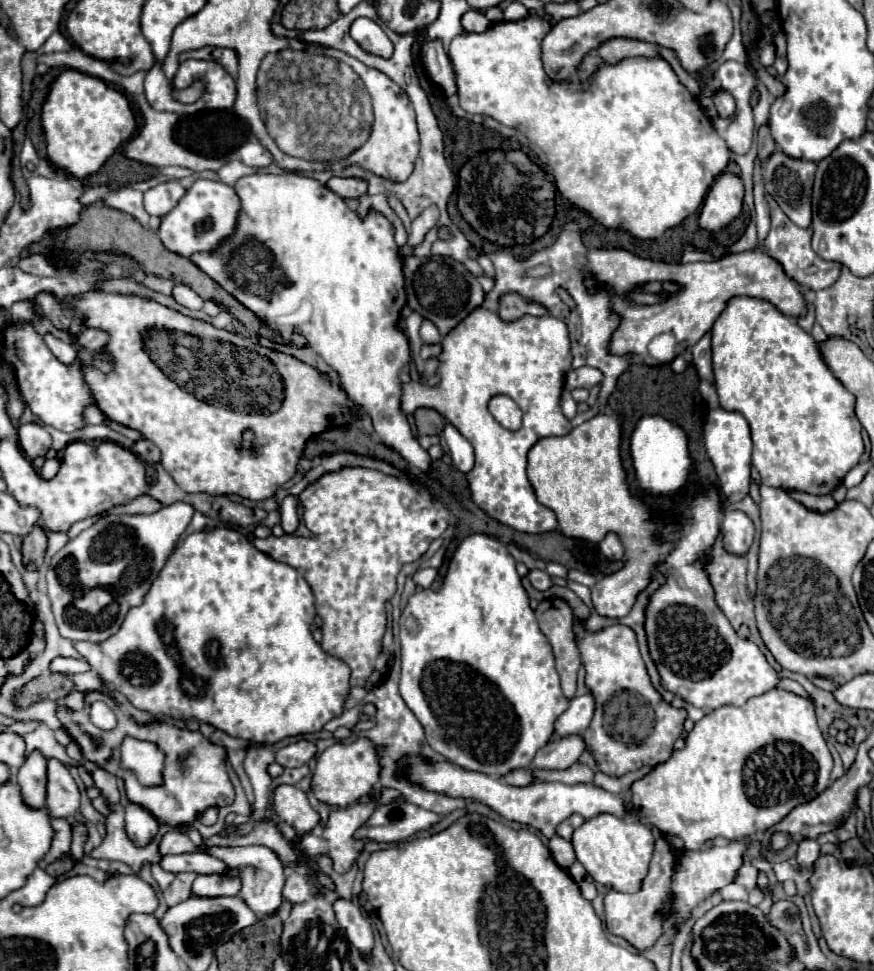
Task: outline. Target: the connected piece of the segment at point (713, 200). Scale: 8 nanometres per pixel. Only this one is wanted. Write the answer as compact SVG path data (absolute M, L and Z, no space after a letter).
M724 173L712 185L708 193L702 213L700 213L700 227L708 231L718 231L734 221L742 211L742 197L744 185L738 175Z

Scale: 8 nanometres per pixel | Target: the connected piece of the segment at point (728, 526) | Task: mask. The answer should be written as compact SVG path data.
M726 509L722 521L722 543L732 555L744 557L754 541L754 523L744 511Z

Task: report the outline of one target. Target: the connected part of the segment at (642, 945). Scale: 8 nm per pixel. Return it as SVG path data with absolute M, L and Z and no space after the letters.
M658 837L654 857L650 863L650 871L642 881L642 887L638 893L620 893L610 889L608 895L604 897L604 915L606 915L606 929L612 935L624 937L630 945L634 945L638 951L650 949L656 939L662 935L662 923L664 917L658 915L660 909L668 907L670 903L670 883L672 883L672 873L676 867L676 855L666 843L664 837Z

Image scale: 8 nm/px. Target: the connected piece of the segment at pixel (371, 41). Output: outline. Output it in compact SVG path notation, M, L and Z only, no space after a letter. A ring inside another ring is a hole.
M356 19L350 27L350 35L356 39L356 43L378 57L390 59L392 57L392 45L386 43L388 39L382 41L382 27L380 25L368 25L368 19Z

